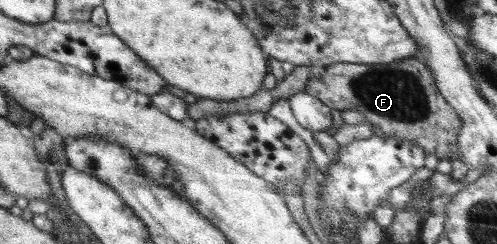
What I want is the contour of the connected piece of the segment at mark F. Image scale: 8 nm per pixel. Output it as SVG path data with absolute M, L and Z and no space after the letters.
M407 58L392 64L331 64L320 70L321 77L312 76L306 83L305 91L313 97L320 98L325 105L333 109L358 111L365 117L368 124L379 126L381 131L389 136L405 138L420 145L426 155L433 154L438 159L460 159L459 133L463 121L459 113L445 101L443 94L436 85L435 74L419 58Z

